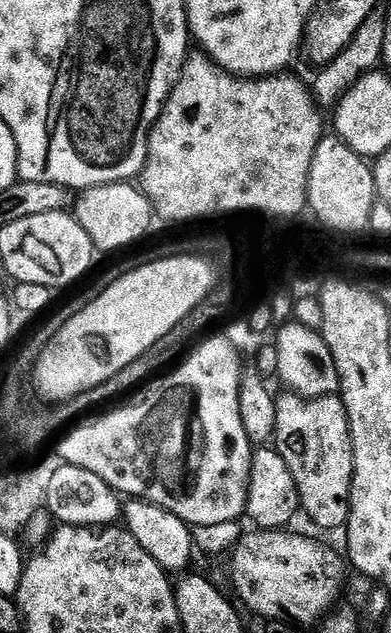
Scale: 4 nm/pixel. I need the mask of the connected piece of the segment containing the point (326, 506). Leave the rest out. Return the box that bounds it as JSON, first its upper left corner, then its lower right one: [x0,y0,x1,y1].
[273,393,354,531]

